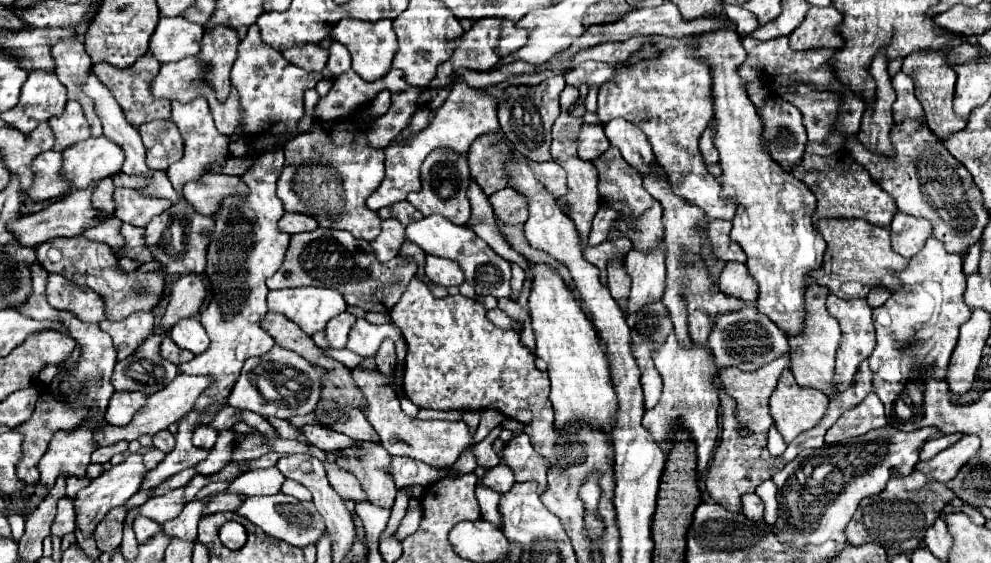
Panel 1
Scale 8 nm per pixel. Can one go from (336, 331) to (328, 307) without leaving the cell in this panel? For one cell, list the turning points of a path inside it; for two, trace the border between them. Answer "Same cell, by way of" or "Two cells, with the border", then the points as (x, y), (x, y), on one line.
Two cells, with the border (325, 331), (328, 322), (332, 318), (334, 318), (334, 316), (337, 316), (338, 314), (341, 314), (342, 312), (346, 311)

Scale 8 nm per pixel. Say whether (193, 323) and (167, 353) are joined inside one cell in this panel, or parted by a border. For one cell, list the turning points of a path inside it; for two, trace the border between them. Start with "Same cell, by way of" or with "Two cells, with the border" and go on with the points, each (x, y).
Two cells, with the border (168, 333), (178, 348), (189, 350), (195, 355)

